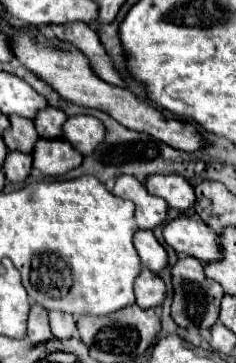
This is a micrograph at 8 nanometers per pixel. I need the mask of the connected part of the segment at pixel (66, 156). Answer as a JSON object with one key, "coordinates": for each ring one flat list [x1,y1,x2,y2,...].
{"coordinates":[[40,139,34,149,34,167,44,175,60,177,82,163,82,155,66,139]]}

